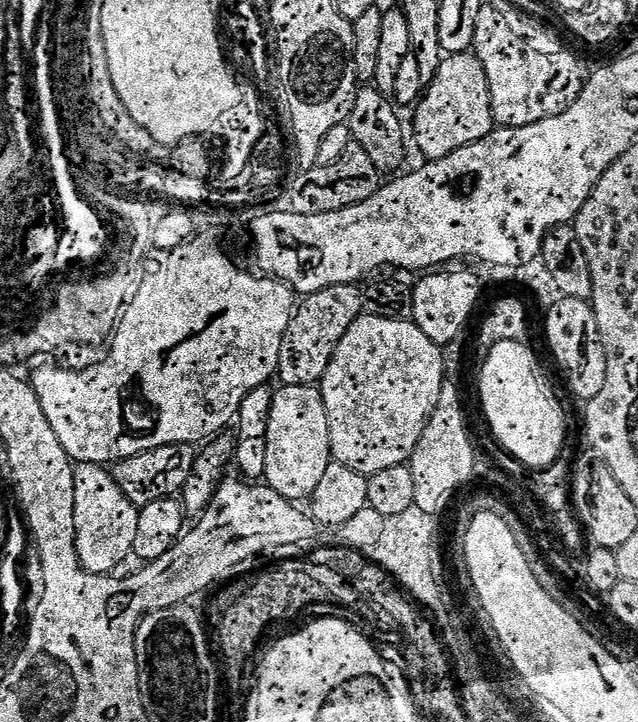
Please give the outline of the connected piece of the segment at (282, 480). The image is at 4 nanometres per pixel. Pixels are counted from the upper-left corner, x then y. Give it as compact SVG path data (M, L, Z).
M316 386L277 387L270 406L269 430L266 434L266 484L293 502L307 501L318 490L326 466L333 463L330 426L324 399Z

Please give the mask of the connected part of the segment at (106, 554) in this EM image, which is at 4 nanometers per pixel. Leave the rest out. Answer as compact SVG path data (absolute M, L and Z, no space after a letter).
M101 465L75 467L76 554L90 573L109 575L133 553L133 539L139 530L141 511L124 496L111 473Z

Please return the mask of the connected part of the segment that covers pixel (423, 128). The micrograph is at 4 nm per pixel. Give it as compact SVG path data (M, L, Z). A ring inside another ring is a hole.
M471 51L453 52L445 55L438 66L438 72L431 84L423 91L424 97L416 108L416 121L410 128L416 131L416 144L428 162L435 162L454 154L454 150L462 150L462 146L470 146L494 131L492 103L490 102L490 86L486 82L486 70L482 70L482 62Z

